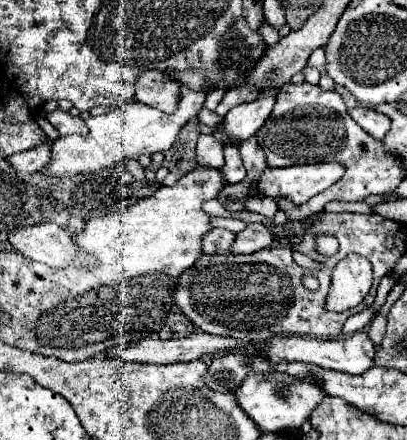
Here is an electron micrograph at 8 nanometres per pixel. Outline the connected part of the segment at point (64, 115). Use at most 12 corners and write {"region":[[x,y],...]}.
{"region":[[55,109],[47,115],[49,123],[67,135],[87,135],[81,117]]}

